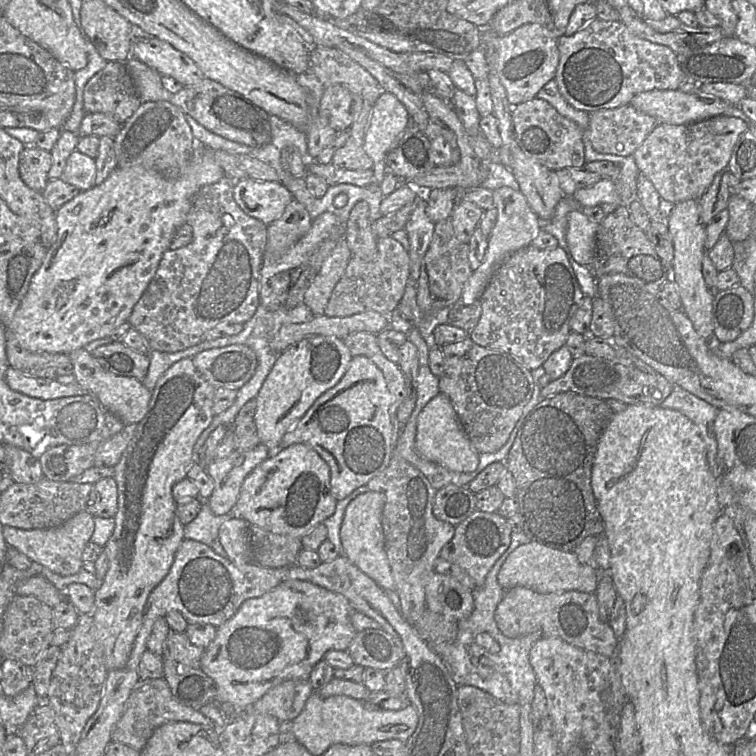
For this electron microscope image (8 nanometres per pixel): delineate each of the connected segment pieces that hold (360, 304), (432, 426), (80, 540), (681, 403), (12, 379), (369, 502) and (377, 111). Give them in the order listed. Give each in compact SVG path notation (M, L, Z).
M392 237L377 239L377 248L377 256L371 261L352 256L343 277L332 291L324 315L350 317L369 311L390 315L397 308L410 281L409 251Z
M441 392L422 409L418 416L415 450L423 459L461 473L473 472L480 459L480 454L471 445L450 399Z
M83 510L54 528L24 530L3 526L3 537L8 547L17 549L31 562L38 563L58 575L70 576L82 568L81 555L85 546L90 542L93 531L94 517Z
M674 386L672 393L658 406L676 410L695 424L704 442L708 466L719 479L717 441L714 433L714 420L719 409L678 386Z
M11 366L6 371L5 381L12 390L42 400L88 393L76 381L62 384L56 379L27 376Z
M367 491L358 495L346 507L340 528L340 539L343 547L342 554L384 591L389 591L395 589L395 582L385 551L382 529L384 504L385 496L382 493Z
M383 92L373 105L365 133L364 149L374 165L384 164L396 138L408 127L408 113L392 93Z

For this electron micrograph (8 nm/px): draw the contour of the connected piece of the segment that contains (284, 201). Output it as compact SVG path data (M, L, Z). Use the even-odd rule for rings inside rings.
M254 179L235 181L233 197L247 215L267 226L283 214L286 206L294 198L279 181Z

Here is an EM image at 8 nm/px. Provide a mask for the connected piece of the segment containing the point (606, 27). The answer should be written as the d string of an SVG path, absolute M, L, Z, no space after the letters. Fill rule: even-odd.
M596 17L573 35L558 36L557 48L559 62L554 80L559 93L573 108L589 114L627 105L641 92L656 89L676 90L686 80L678 64L677 54L671 48L634 35L620 20L605 21Z

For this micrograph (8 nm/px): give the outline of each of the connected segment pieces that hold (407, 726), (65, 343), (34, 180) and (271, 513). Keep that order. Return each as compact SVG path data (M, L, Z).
M313 692L299 715L292 720L291 733L309 753L321 755L335 744L370 745L387 739L406 741L414 732L417 721L417 712L411 703L398 710L385 710L346 695L322 697Z
M197 144L184 171L176 178L166 177L156 170L146 169L142 166L116 168L105 182L89 190L81 191L75 198L59 208L55 215L58 229L57 240L47 249L42 265L31 279L27 294L12 321L6 327L7 338L8 334L14 334L20 345L30 351L69 354L76 349L84 348L96 339L108 337L121 324L127 322L134 306L154 277L164 253L169 250L173 236L186 223L186 217L194 195L203 186L214 184L226 177L223 168L216 162L212 151L212 149Z
M26 146L20 154L19 173L23 182L35 192L42 193L48 182L52 155L35 146Z
M305 444L276 450L244 479L235 510L251 528L300 538L330 517L337 500L330 487L330 468L323 458Z

